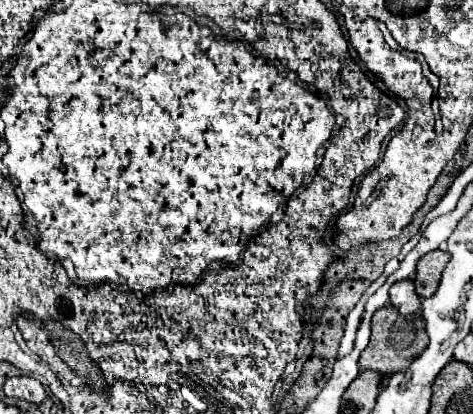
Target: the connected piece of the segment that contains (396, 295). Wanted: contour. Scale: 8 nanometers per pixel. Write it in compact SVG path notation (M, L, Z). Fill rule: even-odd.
M405 279L405 281L397 281L391 291L389 291L389 303L401 313L401 315L413 315L415 311L419 311L421 301L413 291L413 281Z

